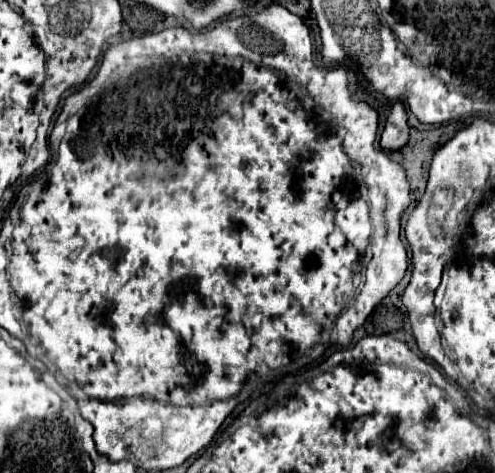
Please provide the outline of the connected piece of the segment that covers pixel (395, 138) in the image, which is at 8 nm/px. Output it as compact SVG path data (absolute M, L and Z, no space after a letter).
M395 103L391 113L389 113L389 119L387 119L387 125L385 125L385 131L381 135L379 145L385 151L397 151L397 149L403 149L407 145L407 141L409 141L407 113L405 113L401 103Z

